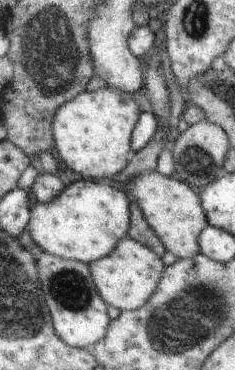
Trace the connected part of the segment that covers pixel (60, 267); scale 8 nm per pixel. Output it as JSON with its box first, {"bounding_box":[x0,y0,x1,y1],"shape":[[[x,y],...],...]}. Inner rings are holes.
{"bounding_box":[37,252,110,349],"shape":[[[42,252],[37,260],[37,268],[38,281],[53,316],[55,333],[67,345],[75,348],[90,349],[93,344],[99,343],[105,337],[110,323],[105,311],[107,307],[95,287],[89,265]]]}

